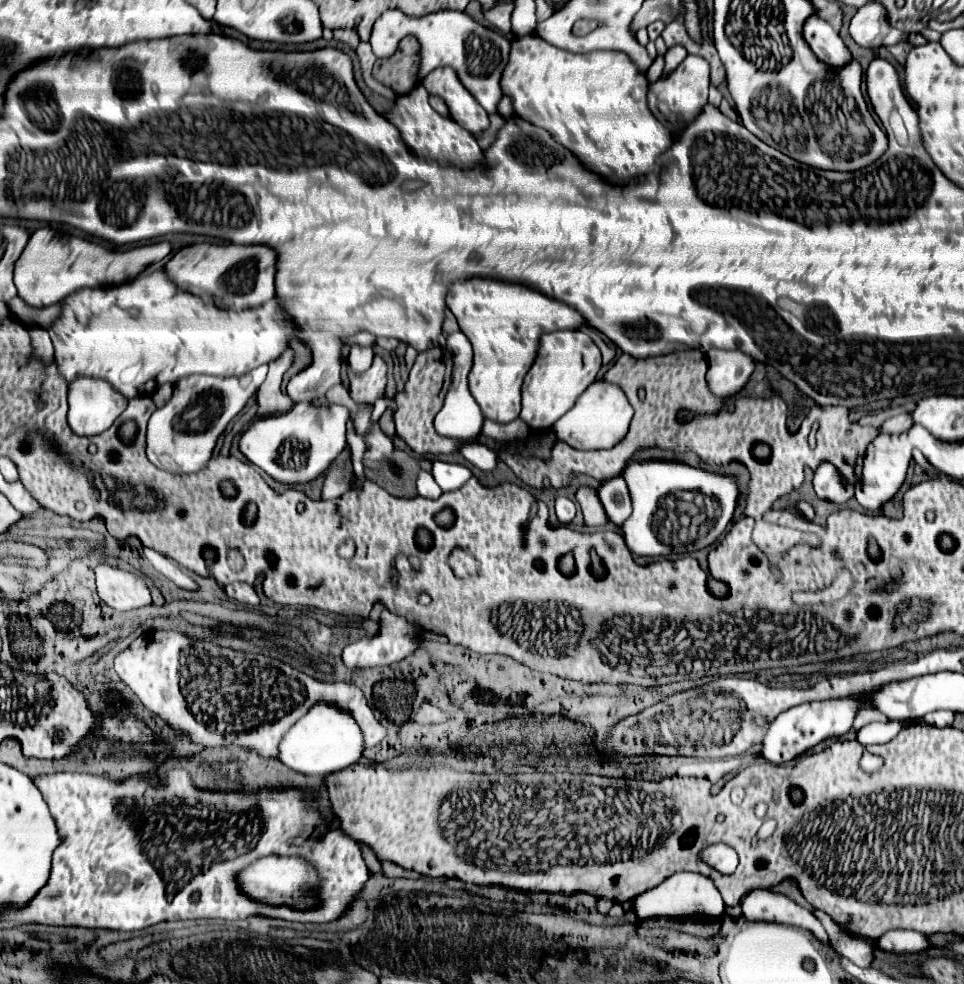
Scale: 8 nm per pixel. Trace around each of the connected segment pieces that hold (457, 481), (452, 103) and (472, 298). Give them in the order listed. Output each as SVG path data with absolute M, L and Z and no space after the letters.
M433 462L433 478L443 488L443 492L451 492L451 490L461 488L465 480L471 478L471 472L461 464Z
M437 68L429 72L421 84L427 88L429 94L437 94L439 98L443 98L447 110L451 112L451 120L463 124L463 128L467 128L467 132L471 132L475 138L489 128L487 112L465 90L451 68Z
M477 276L459 280L449 288L447 308L457 318L461 332L469 338L475 352L469 390L481 406L483 416L503 424L519 416L521 384L537 356L539 336L555 330L577 330L585 324L585 318L577 310L533 288Z

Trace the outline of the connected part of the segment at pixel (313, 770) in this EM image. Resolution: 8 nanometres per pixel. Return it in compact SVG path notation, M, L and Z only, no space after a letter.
M317 702L305 716L301 716L293 724L291 730L287 730L287 734L279 742L277 760L283 762L287 768L301 772L305 776L325 776L359 762L363 750L365 750L365 738L351 712L341 710L337 704Z

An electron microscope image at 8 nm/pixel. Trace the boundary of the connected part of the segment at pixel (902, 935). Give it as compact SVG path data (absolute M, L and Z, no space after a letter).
M889 930L875 944L887 954L923 954L931 948L929 938L915 930Z

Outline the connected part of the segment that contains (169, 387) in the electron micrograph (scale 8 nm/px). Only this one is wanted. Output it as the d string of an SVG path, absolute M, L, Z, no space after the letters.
M163 384L163 386L159 386L159 388L155 390L155 394L153 394L151 398L153 398L153 402L157 404L157 408L161 408L161 406L171 398L171 394L173 394L173 384Z

